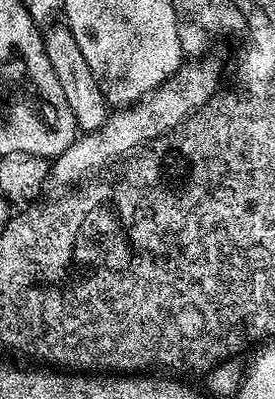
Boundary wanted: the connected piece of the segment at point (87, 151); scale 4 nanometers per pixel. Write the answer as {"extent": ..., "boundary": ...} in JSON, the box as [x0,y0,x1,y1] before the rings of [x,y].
{"extent":[51,60,219,183],"boundary":[[[207,60],[196,62],[199,64],[193,66],[189,66],[189,63],[182,64],[180,70],[169,81],[157,87],[148,98],[110,112],[108,119],[97,132],[80,134],[76,141],[52,162],[51,177],[59,177],[59,181],[74,183],[79,175],[101,165],[105,161],[105,155],[117,155],[121,151],[127,151],[133,145],[137,145],[137,141],[153,137],[171,125],[178,127],[187,116],[193,115],[216,96],[219,75],[216,67]]]}

